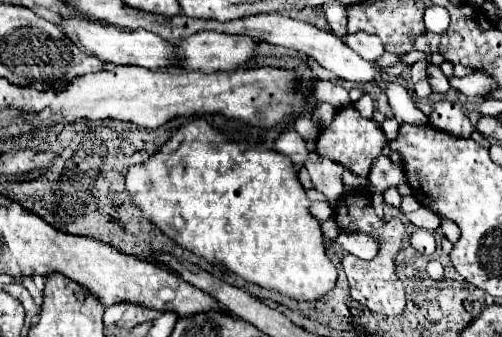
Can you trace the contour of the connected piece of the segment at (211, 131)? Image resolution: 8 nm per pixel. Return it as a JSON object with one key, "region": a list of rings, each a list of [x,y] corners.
{"region":[[[190,120],[190,122],[184,122],[184,124],[178,128],[178,132],[176,132],[156,154],[152,154],[146,162],[130,166],[128,176],[126,176],[126,188],[128,188],[128,192],[132,194],[134,204],[136,204],[136,206],[144,212],[144,216],[146,216],[150,222],[154,222],[166,236],[172,236],[180,246],[188,248],[188,250],[194,252],[196,256],[206,258],[208,262],[228,266],[232,272],[236,272],[238,276],[242,276],[246,282],[258,284],[258,286],[268,288],[268,290],[276,290],[276,292],[286,294],[286,296],[290,296],[290,298],[294,298],[294,300],[318,300],[320,296],[324,296],[326,292],[330,292],[330,290],[336,286],[336,268],[334,268],[334,264],[330,262],[330,258],[326,256],[324,234],[322,234],[320,222],[310,214],[312,202],[308,200],[306,190],[302,188],[302,184],[300,184],[300,180],[298,180],[298,174],[296,174],[296,170],[294,170],[292,160],[288,160],[288,156],[284,156],[284,154],[278,154],[278,152],[274,152],[274,150],[268,150],[268,148],[257,144],[251,146],[246,142],[244,136],[240,136],[240,138],[228,138],[226,134],[218,132],[216,128],[212,128],[212,124],[208,124],[208,122]]]}

